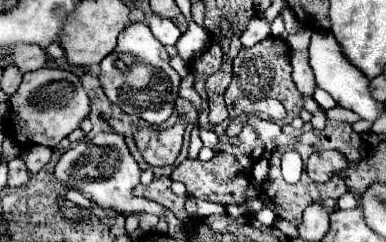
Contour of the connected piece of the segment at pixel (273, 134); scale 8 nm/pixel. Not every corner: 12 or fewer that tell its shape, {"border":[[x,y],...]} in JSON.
{"border":[[254,115],[247,122],[264,145],[262,157],[269,158],[280,127]]}

